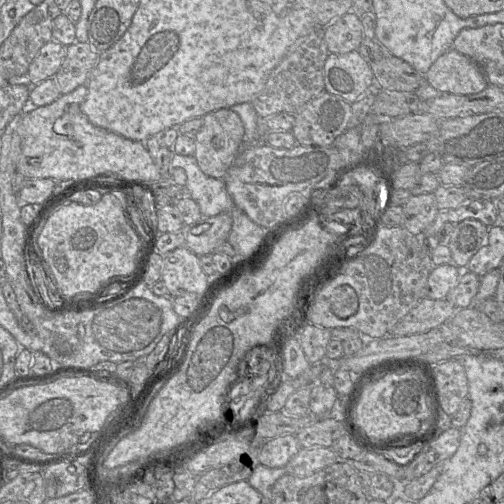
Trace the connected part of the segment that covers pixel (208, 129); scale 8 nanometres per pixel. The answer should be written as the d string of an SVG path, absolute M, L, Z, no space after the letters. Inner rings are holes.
M219 109L206 114L203 117L202 128L194 138L194 156L201 171L209 177L224 179L242 147L247 146L244 145L244 132L239 115L231 109Z

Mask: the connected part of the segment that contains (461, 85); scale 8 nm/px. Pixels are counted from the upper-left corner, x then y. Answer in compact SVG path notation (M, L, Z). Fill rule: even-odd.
M452 48L430 66L424 81L442 93L454 95L477 94L488 85L478 65Z

